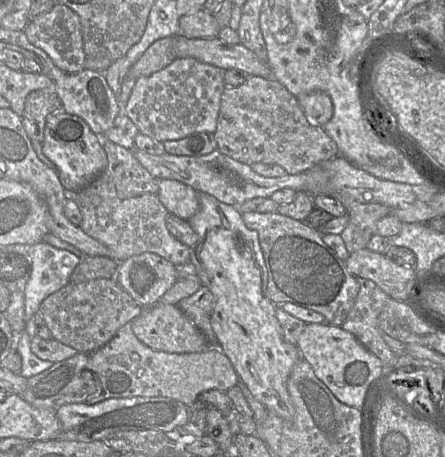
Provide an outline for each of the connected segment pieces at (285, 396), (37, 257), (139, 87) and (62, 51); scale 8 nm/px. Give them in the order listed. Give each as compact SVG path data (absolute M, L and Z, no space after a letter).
M199 192L199 210L187 221L197 235L197 242L190 247L190 261L196 268L202 286L206 286L214 297L210 318L219 349L230 359L240 381L269 412L284 419L293 419L295 408L287 389L287 380L301 354L297 345L285 341L276 316L276 305L267 296L268 271L258 232L245 225L238 207L223 203L204 192Z
M48 243L30 245L31 274L25 287L25 322L32 318L42 301L69 283L80 258Z
M176 58L150 76L135 80L125 105L126 114L139 133L162 143L199 132L214 133L225 87L224 71L220 68L194 58Z
M55 3L50 11L30 20L24 29L24 34L32 45L42 49L62 71L78 73L84 69L86 55L81 22L79 16L69 7Z

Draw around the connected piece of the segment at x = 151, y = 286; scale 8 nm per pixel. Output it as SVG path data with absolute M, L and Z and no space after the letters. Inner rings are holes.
M150 252L119 262L116 281L143 308L156 304L177 281L176 266Z

